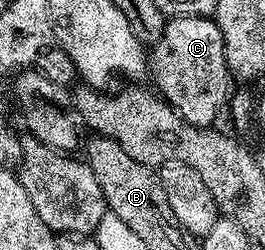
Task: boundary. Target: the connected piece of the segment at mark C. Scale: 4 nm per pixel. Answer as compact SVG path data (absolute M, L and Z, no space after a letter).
M211 17L170 18L150 50L149 77L155 80L158 96L183 120L199 129L214 126L215 116L227 97L229 82L223 40L217 23Z

